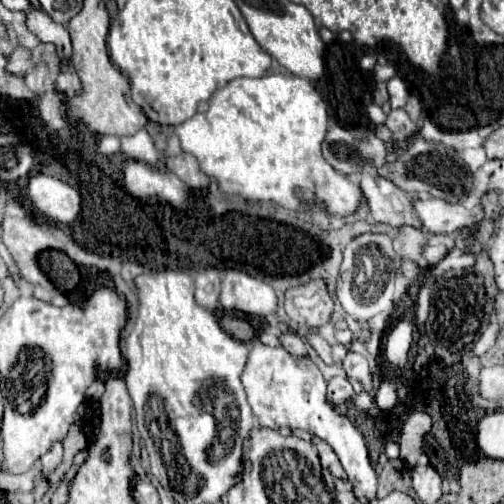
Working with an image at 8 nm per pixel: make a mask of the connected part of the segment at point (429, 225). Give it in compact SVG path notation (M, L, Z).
M414 199L412 205L430 235L452 233L462 227L472 227L472 231L476 231L474 225L484 215L480 205L468 211L464 205L450 205L442 199Z

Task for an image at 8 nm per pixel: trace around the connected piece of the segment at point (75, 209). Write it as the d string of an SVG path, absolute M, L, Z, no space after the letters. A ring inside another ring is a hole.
M34 175L28 181L28 201L48 221L72 223L80 213L80 193L52 175Z

